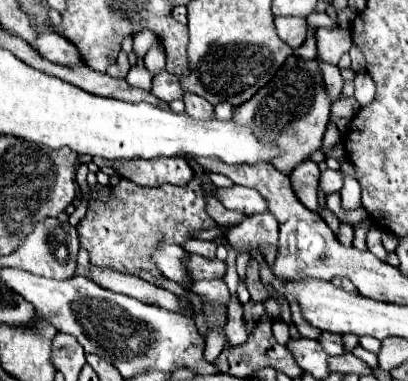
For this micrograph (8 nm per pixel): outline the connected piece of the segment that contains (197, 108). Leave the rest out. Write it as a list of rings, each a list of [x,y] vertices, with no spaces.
[[[185,93],[183,103],[185,103],[185,113],[195,117],[195,119],[211,119],[211,117],[215,117],[213,105],[207,99],[203,99],[203,97],[195,95],[195,93]]]

